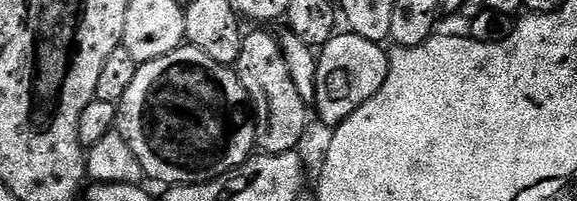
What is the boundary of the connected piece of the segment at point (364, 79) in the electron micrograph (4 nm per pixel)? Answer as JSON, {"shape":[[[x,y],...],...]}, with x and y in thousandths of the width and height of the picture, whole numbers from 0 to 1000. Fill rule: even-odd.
{"shape":[[[605,154],[593,159],[556,229],[549,269],[548,473],[541,522],[551,537],[553,592],[570,632],[582,632],[626,522],[638,512],[638,493],[645,493],[645,473],[666,433],[676,328],[671,249],[662,249],[664,229],[657,209],[640,204]]]}

